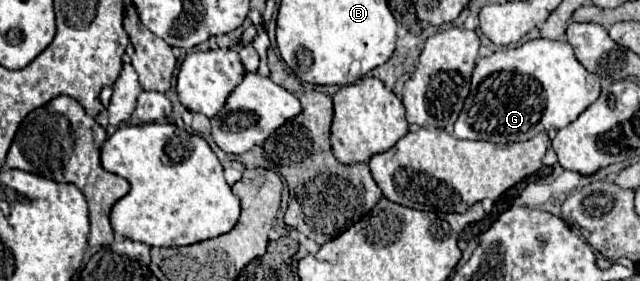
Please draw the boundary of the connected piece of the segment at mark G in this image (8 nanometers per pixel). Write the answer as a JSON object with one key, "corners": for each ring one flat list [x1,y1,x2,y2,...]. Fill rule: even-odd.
{"corners":[[529,40,517,48,495,52,481,58,471,76,471,92,465,106,455,122,453,136,459,140,487,140,487,142,523,142,535,138,539,132,551,128,559,130,571,124,589,104,593,104,601,94,599,76,583,70,577,62,571,46,559,40]]}

